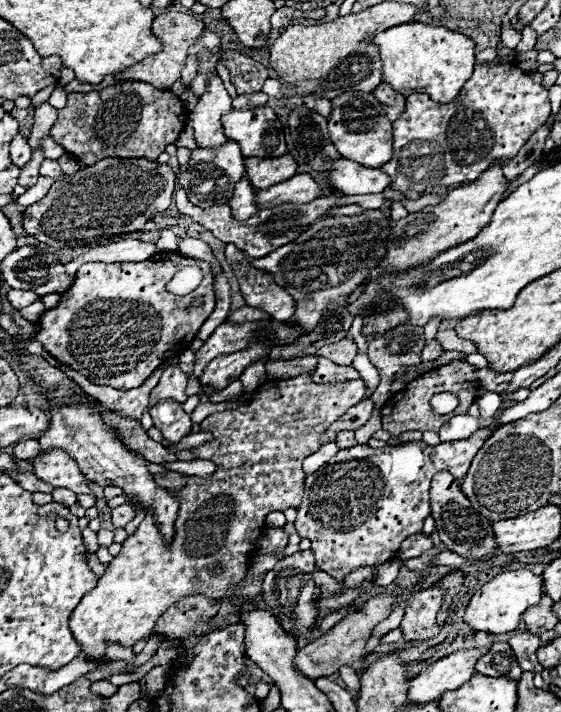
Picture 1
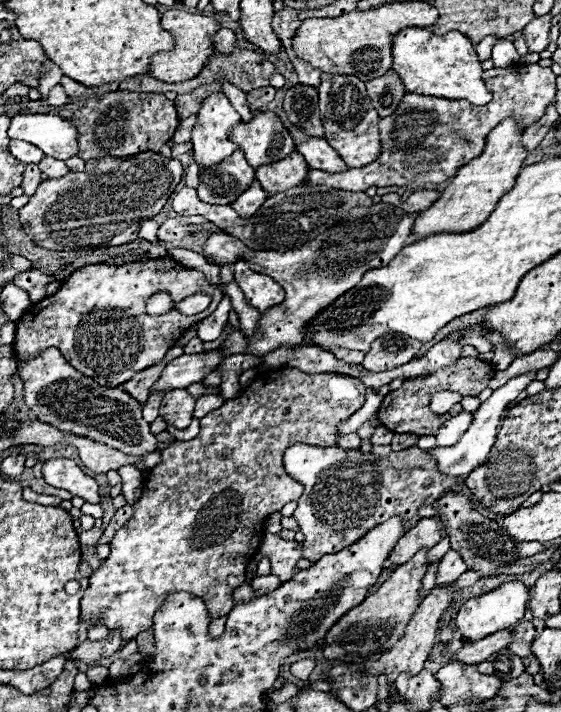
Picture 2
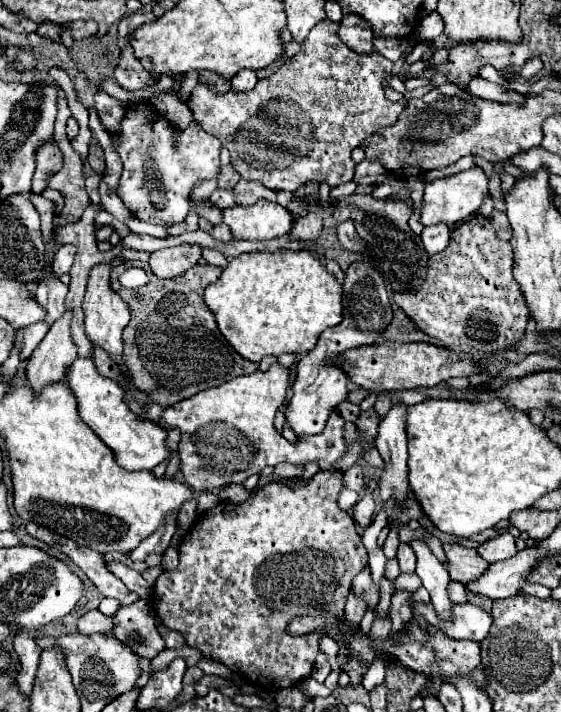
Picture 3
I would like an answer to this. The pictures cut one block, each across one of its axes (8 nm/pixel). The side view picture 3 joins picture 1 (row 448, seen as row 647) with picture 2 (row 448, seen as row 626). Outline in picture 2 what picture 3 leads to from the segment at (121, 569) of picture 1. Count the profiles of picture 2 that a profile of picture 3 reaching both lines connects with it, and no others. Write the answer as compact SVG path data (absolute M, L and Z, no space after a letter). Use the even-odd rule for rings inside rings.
M284 368L280 372L272 372L266 376L266 382L252 382L244 394L240 398L232 398L228 402L224 402L218 410L212 410L210 414L206 414L202 420L200 420L200 432L194 440L190 442L174 442L170 448L162 450L162 464L152 468L148 478L144 480L144 488L142 488L142 496L140 500L134 504L134 516L130 522L124 524L124 528L120 528L114 536L114 540L110 542L110 556L100 564L100 568L90 576L90 586L88 590L84 592L84 598L82 598L82 610L80 610L80 620L86 622L86 624L98 624L98 622L104 622L108 630L120 630L120 636L124 640L134 640L142 630L148 630L152 626L152 616L154 612L162 606L164 598L168 598L170 594L174 592L188 592L188 594L194 594L198 598L202 598L210 610L210 616L212 618L218 618L218 616L226 616L232 606L234 606L234 600L232 600L232 592L242 586L242 582L246 580L246 566L252 558L252 554L256 554L258 546L260 546L260 538L262 538L262 522L272 514L272 512L278 512L284 508L284 504L288 502L294 502L302 496L302 484L292 480L286 472L284 472L284 466L282 466L282 454L288 446L292 444L310 444L310 446L336 446L336 438L338 438L338 432L336 432L336 426L342 422L342 420L348 420L362 404L364 404L364 394L366 394L366 386L358 380L358 378L352 378L352 376L344 376L344 374L304 374L302 370L298 368Z

